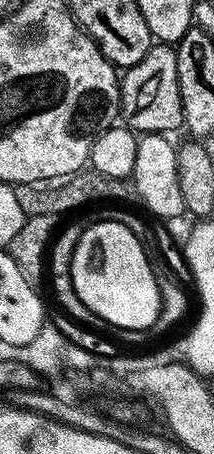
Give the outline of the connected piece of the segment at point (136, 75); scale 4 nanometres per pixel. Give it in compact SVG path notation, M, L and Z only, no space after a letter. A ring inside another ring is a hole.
M152 43L145 58L122 73L119 110L122 123L136 134L172 134L184 127L181 86L177 82L177 54L172 45Z

